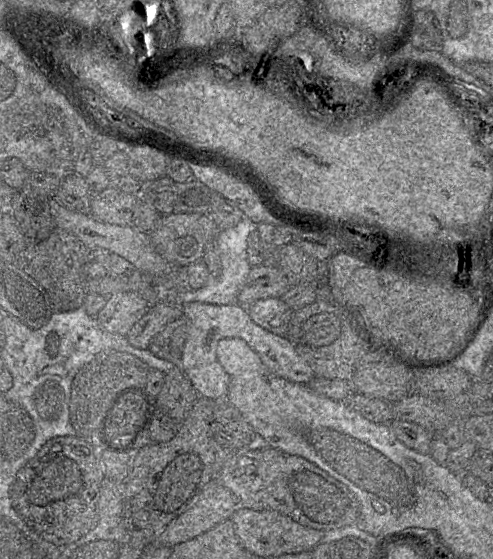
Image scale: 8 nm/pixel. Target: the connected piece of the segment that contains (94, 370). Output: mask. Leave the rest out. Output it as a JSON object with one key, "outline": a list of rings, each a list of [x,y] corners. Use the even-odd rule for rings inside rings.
{"outline":[[[104,350],[84,365],[75,375],[69,401],[70,422],[79,437],[98,430],[116,398],[124,390],[145,386],[150,368],[136,356],[123,351]]]}

